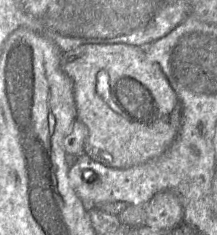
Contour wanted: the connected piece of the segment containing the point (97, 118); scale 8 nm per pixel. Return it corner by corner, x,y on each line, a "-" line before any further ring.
125,43
83,44
61,55
62,70
73,82
76,120
88,129
84,153
113,168
129,168
163,154
181,125
181,105
160,65
149,59
144,47

